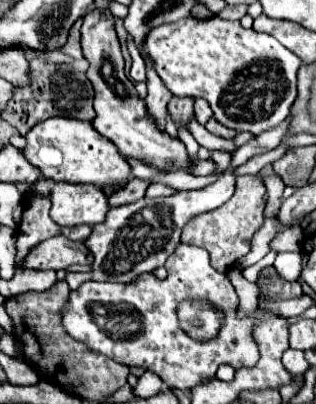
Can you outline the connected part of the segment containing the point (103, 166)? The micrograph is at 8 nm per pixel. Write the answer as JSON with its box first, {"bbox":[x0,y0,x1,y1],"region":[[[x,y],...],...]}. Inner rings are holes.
{"bbox":[23,117,133,189],"region":[[[53,117],[45,123],[39,123],[27,133],[27,147],[23,153],[35,167],[43,171],[43,177],[53,181],[91,183],[101,189],[111,189],[133,179],[131,165],[119,155],[117,147],[99,135],[99,131],[89,121],[81,119]]]}

